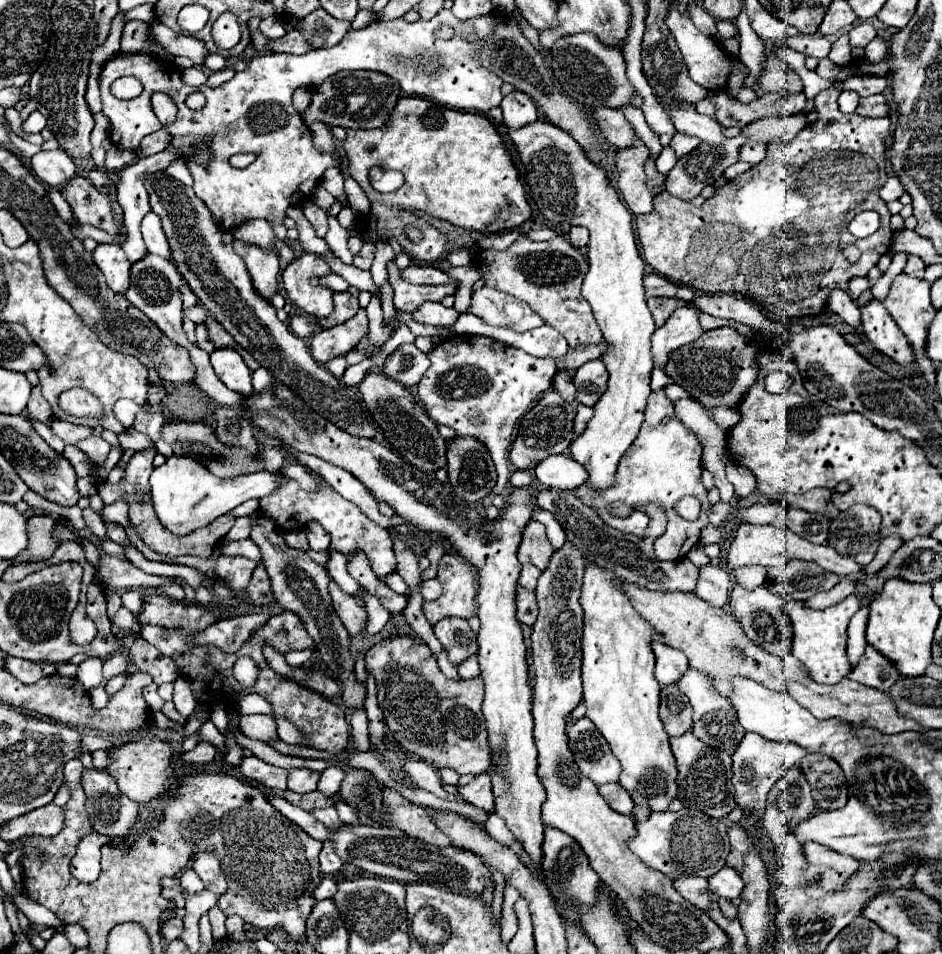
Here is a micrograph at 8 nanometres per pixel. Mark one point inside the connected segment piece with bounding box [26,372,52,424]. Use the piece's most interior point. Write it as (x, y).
(40, 409)

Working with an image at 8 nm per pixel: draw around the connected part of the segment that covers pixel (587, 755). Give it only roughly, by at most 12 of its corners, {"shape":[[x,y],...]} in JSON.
{"shape":[[592,720],[568,730],[580,772],[594,784],[616,782],[620,762]]}

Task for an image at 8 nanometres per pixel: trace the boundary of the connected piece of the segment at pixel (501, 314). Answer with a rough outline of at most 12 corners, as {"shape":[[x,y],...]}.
{"shape":[[484,286],[472,294],[486,324],[526,332],[544,320],[526,302]]}

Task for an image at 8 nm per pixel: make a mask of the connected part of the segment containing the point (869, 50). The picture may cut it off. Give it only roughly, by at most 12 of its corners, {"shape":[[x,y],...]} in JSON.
{"shape":[[876,36],[866,46],[868,62],[882,62],[888,54],[888,44]]}

